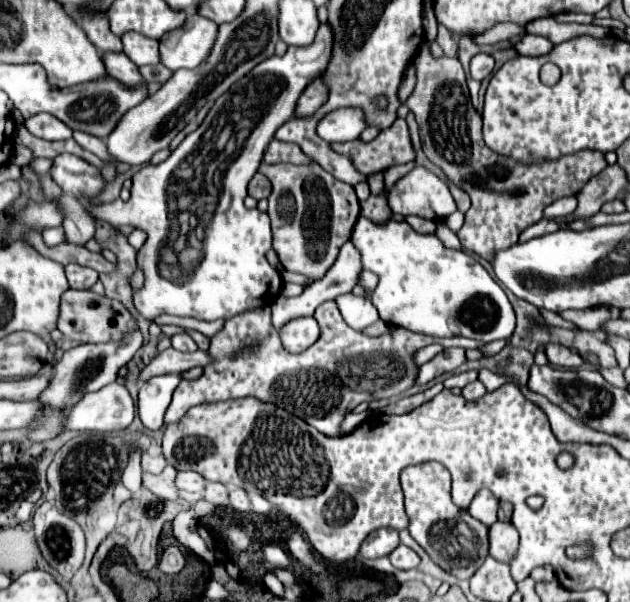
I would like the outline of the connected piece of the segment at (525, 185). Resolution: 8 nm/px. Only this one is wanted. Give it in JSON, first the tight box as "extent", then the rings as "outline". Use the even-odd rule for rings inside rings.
{"extent":[406,41,608,261],"outline":[[[424,41],[414,59],[414,65],[416,65],[418,83],[416,83],[412,97],[408,97],[406,105],[416,115],[424,153],[436,167],[440,167],[444,171],[444,175],[456,187],[466,191],[472,201],[472,207],[466,213],[464,225],[456,233],[466,251],[472,251],[478,257],[490,261],[492,255],[496,255],[496,251],[512,247],[526,227],[540,221],[540,217],[548,205],[552,205],[560,197],[578,193],[584,187],[584,183],[588,183],[588,179],[592,179],[596,173],[600,173],[608,165],[602,151],[578,151],[572,155],[564,155],[556,161],[538,161],[534,165],[524,165],[508,155],[494,153],[490,147],[486,147],[486,143],[482,139],[482,117],[472,107],[464,69],[462,69],[460,61],[450,59],[450,57],[434,57],[430,53],[428,41]]]}

